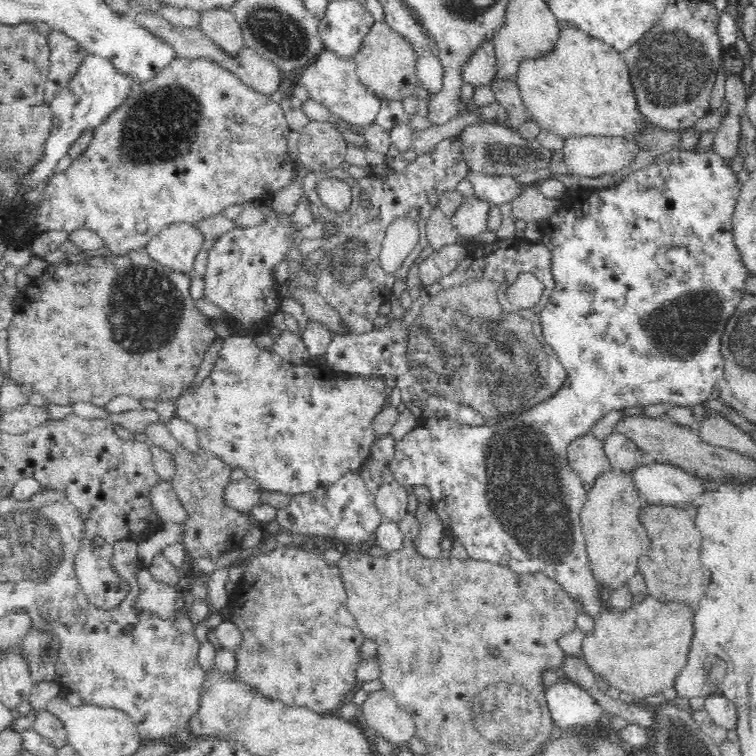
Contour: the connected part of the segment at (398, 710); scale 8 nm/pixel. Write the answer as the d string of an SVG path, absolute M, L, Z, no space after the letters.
M372 690L358 706L361 724L368 724L377 736L382 736L398 748L403 748L415 736L413 720L387 690Z

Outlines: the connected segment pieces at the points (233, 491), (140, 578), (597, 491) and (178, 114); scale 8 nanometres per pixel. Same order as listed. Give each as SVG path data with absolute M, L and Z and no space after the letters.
M245 477L225 484L221 494L221 503L237 511L249 514L259 504L261 486L252 478Z
M142 563L138 569L137 581L140 583L140 596L136 607L142 607L144 611L159 612L161 616L172 616L171 612L180 603L175 589L169 584L154 580L148 571L148 564L145 563Z
M611 467L593 478L590 489L585 493L584 504L581 505L580 520L584 529L587 559L596 580L606 581L610 587L619 588L634 576L638 558L652 542L640 520L640 510L645 505L644 494L640 492L633 472Z
M174 56L150 80L135 84L127 101L108 116L104 124L94 129L94 139L88 150L79 159L74 159L72 165L66 171L55 174L52 178L50 189L46 192L48 198L46 198L39 216L35 217L32 222L24 224L24 226L4 229L7 238L14 245L24 245L33 240L33 237L40 232L63 230L70 234L78 228L88 228L88 230L96 232L102 238L108 250L110 250L110 254L125 255L127 252L146 248L148 241L159 232L162 232L163 228L170 223L184 221L197 224L203 219L222 213L226 208L243 207L246 202L272 198L274 194L278 194L283 188L300 181L296 168L297 164L295 164L296 161L292 158L292 152L290 152L290 146L288 146L288 135L291 130L284 117L284 109L280 105L281 103L274 101L271 95L250 88L233 72L225 69L215 60Z

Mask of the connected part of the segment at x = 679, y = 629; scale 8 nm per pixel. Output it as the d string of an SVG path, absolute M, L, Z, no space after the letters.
M646 585L649 595L639 604L637 599L632 608L600 612L596 628L583 645L586 660L595 674L601 674L609 686L631 695L638 703L675 687L680 672L687 666L696 636L696 624L692 620L696 608L688 600L664 600L664 596L656 596Z

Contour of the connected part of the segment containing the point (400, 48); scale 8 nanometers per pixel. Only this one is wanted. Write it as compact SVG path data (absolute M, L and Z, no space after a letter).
M374 21L368 27L353 57L358 78L381 100L402 101L417 94L421 85L416 68L421 58L418 47L410 37L396 31L384 21Z

